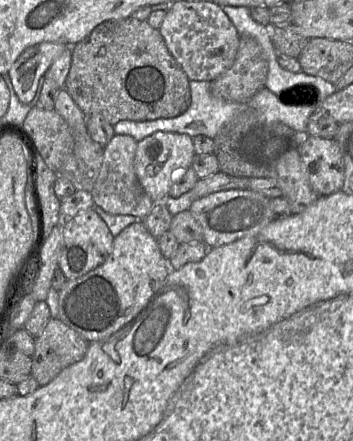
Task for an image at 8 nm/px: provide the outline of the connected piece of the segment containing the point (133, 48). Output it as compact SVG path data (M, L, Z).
M134 18L99 24L81 42L71 47L72 58L64 88L85 116L101 116L114 126L119 121L152 121L177 117L191 104L189 78L170 54L159 30Z

